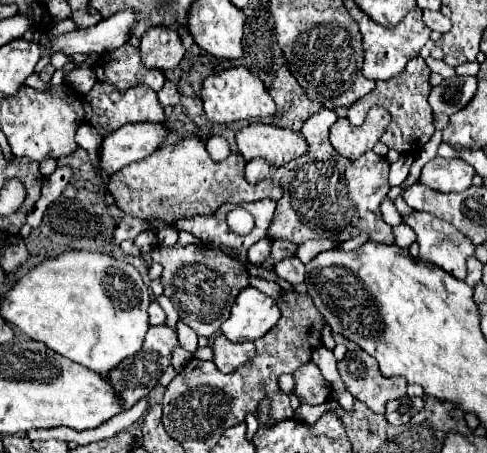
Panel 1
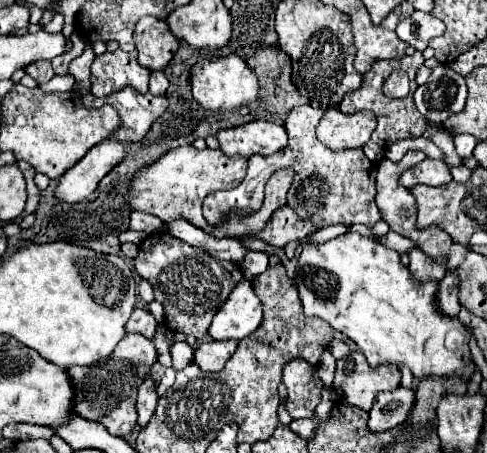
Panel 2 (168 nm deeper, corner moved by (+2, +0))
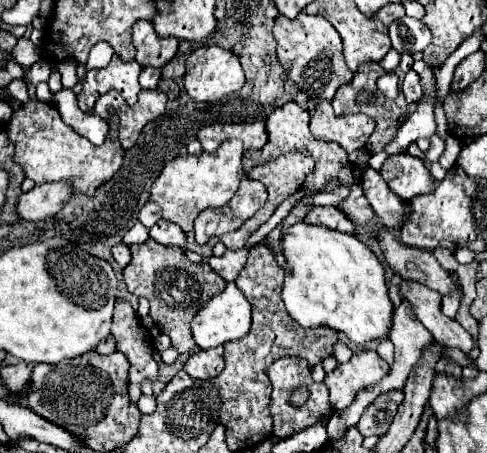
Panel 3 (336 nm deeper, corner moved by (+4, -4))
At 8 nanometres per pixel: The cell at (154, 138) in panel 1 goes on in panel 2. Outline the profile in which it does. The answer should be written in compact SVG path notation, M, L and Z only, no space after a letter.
M105 140L97 144L59 178L53 196L67 204L85 200L97 188L101 178L123 160L123 156L125 156L123 142Z

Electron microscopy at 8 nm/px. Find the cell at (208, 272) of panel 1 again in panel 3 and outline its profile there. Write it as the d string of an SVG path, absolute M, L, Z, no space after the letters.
M149 238L143 244L131 244L131 264L123 270L123 278L127 288L135 296L145 296L151 304L151 318L161 328L161 332L171 336L171 346L179 350L179 354L193 352L195 340L191 334L191 320L197 312L219 292L225 290L225 280L209 266L191 262L185 252L177 246L163 246Z

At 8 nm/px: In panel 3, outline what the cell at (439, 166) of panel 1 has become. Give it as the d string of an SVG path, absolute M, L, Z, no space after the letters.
M409 154L389 156L381 168L381 176L403 200L411 200L417 194L429 194L437 186L437 180L431 176L421 158Z

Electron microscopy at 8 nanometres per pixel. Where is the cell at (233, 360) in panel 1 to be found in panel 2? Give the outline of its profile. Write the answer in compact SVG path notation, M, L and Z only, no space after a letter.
M223 340L223 342L203 342L193 356L193 362L205 370L205 372L219 372L227 360L231 358L231 354L235 352L237 342L235 340Z

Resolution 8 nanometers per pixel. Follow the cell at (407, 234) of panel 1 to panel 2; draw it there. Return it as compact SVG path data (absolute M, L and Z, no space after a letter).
M417 248L409 252L409 268L411 268L411 276L415 276L415 280L419 282L441 280L447 274L447 270L441 264L435 264L423 250Z

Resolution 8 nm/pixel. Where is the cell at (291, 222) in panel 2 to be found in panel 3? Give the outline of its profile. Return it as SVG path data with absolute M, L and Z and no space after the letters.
M313 206L305 220L305 224L321 224L325 228L331 228L331 230L339 230L339 232L355 232L355 226L353 222L343 214L339 212L335 206Z

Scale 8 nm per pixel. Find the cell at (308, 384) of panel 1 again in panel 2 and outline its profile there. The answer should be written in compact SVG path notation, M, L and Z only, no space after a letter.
M303 358L289 360L283 368L283 384L287 386L289 398L285 402L285 410L293 420L311 418L315 406L321 398L323 382L317 376L317 368L307 364Z

